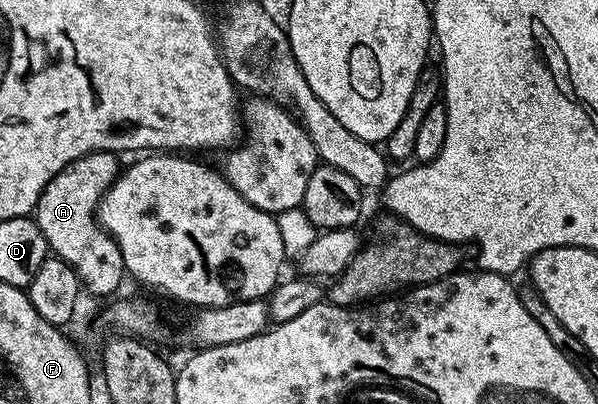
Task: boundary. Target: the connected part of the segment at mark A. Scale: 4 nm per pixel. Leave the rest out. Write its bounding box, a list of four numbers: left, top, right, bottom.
[35,152,127,294]

